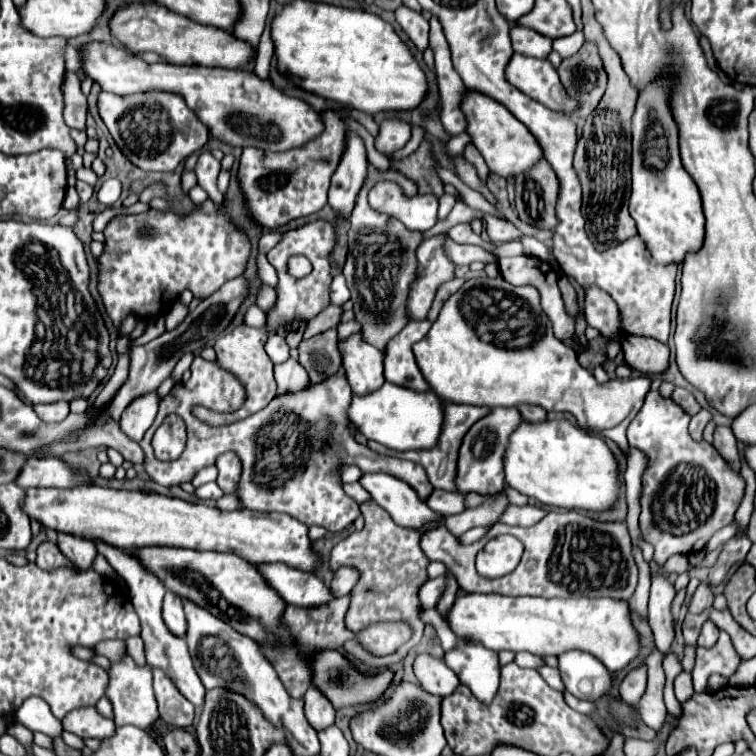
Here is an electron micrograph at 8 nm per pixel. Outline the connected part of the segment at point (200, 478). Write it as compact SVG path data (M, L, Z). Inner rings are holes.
M209 465L209 467L203 467L199 469L199 473L195 473L195 479L191 481L195 487L207 483L207 481L215 481L217 479L217 467L215 465Z

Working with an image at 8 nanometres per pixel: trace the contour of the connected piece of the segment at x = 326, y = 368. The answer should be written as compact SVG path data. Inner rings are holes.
M329 329L311 339L299 343L299 363L307 369L313 383L333 375L341 365L341 353L337 347L337 329Z

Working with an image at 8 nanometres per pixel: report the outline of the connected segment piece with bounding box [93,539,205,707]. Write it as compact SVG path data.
M101 539L93 541L97 547L97 553L103 555L109 565L119 573L119 577L127 583L129 589L129 599L141 619L141 639L145 641L145 657L147 657L147 665L149 667L161 667L167 677L173 681L175 679L175 687L195 705L195 707L203 707L205 703L205 687L199 679L199 675L193 669L191 663L191 655L187 651L187 643L185 639L179 639L175 635L171 635L171 631L167 631L163 619L161 619L161 603L163 603L163 595L165 595L165 585L151 573L147 571L147 567L143 567L143 563L139 563L137 555L131 555L131 551L121 549L121 547L111 547L109 543L103 543Z

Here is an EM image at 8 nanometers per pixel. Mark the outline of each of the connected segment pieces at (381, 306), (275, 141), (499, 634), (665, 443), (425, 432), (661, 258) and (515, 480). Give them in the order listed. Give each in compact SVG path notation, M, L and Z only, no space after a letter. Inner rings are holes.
M369 165L369 175L359 191L355 209L351 213L349 255L343 267L343 275L351 291L351 301L355 303L355 319L363 323L363 339L383 351L387 341L407 325L407 311L403 309L403 303L407 299L409 283L411 279L415 279L415 249L421 243L421 233L409 231L395 217L371 217L375 213L371 213L367 193L377 181L395 181L401 191L407 191L407 195L415 195L413 191L417 191L417 185L403 173L379 171Z
M89 43L83 47L85 51L85 73L95 83L101 85L103 91L115 93L115 95L135 95L135 93L151 93L151 91L163 91L163 93L175 93L181 95L189 109L197 115L197 119L209 129L211 137L217 141L223 141L231 147L257 147L263 151L283 153L289 149L303 147L311 139L319 137L323 133L323 117L321 111L311 107L307 101L299 97L287 95L283 89L277 89L271 79L261 79L255 71L247 69L209 69L209 67L185 67L185 65L171 65L171 63L145 63L143 59L131 55L123 47L113 47L107 43Z
M469 593L455 599L449 627L459 639L481 641L491 651L529 651L539 657L585 651L597 657L611 673L625 669L641 653L639 631L631 621L629 601L611 597L505 597L495 593Z
M656 390L647 393L641 411L627 429L629 445L649 455L649 467L643 475L645 487L639 525L643 539L655 547L657 565L663 565L675 553L699 553L713 533L735 521L735 511L745 495L745 479L741 473L711 443L705 439L695 441L687 425L689 415Z
M385 383L379 391L357 397L353 395L349 407L351 421L361 429L367 439L373 439L395 451L411 451L411 449L431 449L439 441L445 419L445 405L435 395L435 391L411 391L407 387L399 387L393 383Z
M647 87L647 91L639 93L633 115L631 159L633 191L629 213L635 219L637 233L657 265L681 265L687 253L697 253L703 247L705 217L699 191L679 159L677 127L667 111L667 97L657 87Z
M547 419L539 425L521 421L505 453L507 485L537 499L545 507L609 511L621 493L619 461L599 435L589 435L567 419Z

